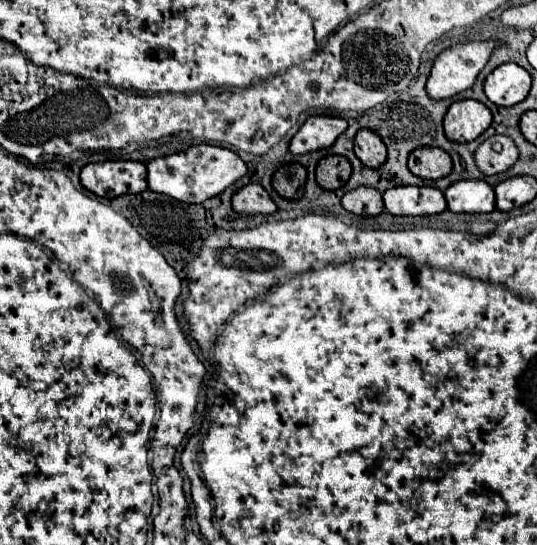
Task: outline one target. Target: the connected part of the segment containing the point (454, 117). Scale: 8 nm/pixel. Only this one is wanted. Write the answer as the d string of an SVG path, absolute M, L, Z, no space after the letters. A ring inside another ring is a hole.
M480 101L452 103L444 117L444 133L454 143L468 143L480 137L492 123L492 113Z

